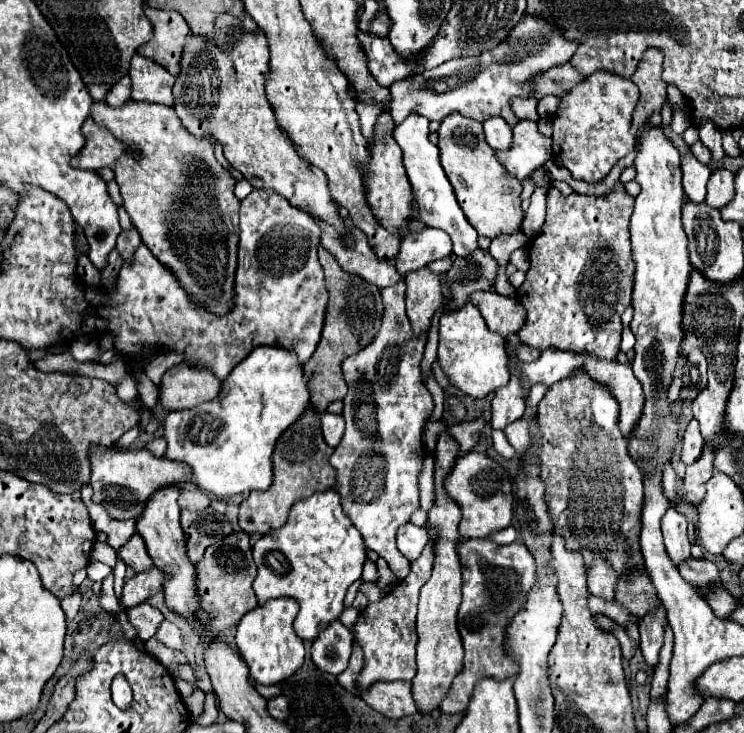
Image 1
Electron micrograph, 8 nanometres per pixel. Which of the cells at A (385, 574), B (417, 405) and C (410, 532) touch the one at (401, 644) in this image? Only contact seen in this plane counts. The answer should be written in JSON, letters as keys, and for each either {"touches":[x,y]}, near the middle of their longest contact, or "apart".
{"A":{"touches":[393,587]},"B":{"touches":[407,573]},"C":{"touches":[422,550]}}

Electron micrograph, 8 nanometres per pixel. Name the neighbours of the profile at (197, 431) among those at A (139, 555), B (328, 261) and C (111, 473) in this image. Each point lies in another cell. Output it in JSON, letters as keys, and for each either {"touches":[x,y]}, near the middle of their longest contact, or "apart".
{"A":"apart","B":{"touches":[308,384]},"C":{"touches":[183,462]}}

